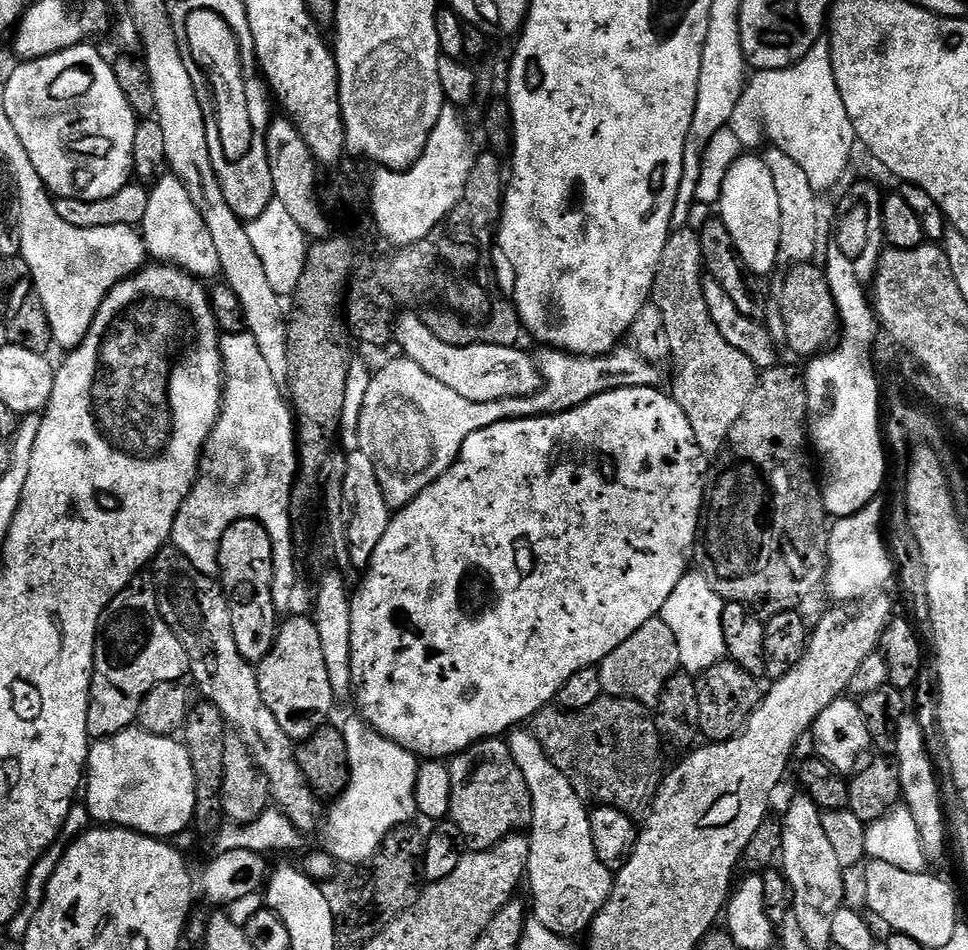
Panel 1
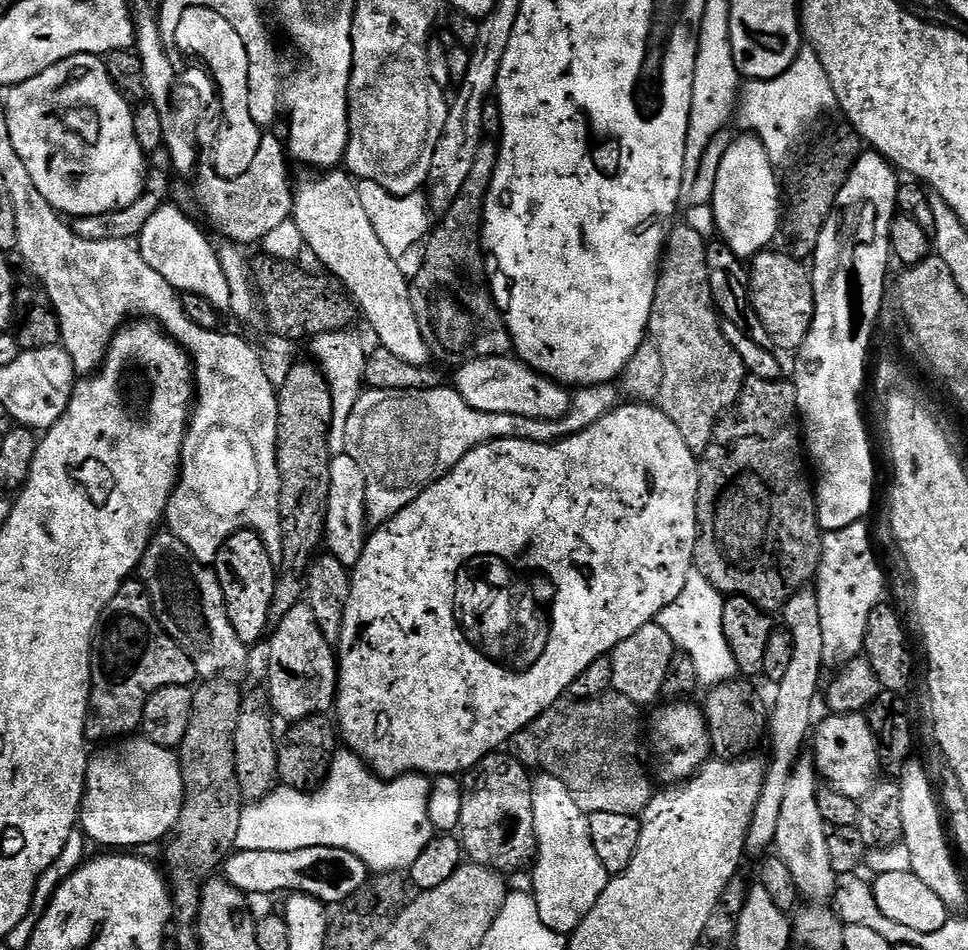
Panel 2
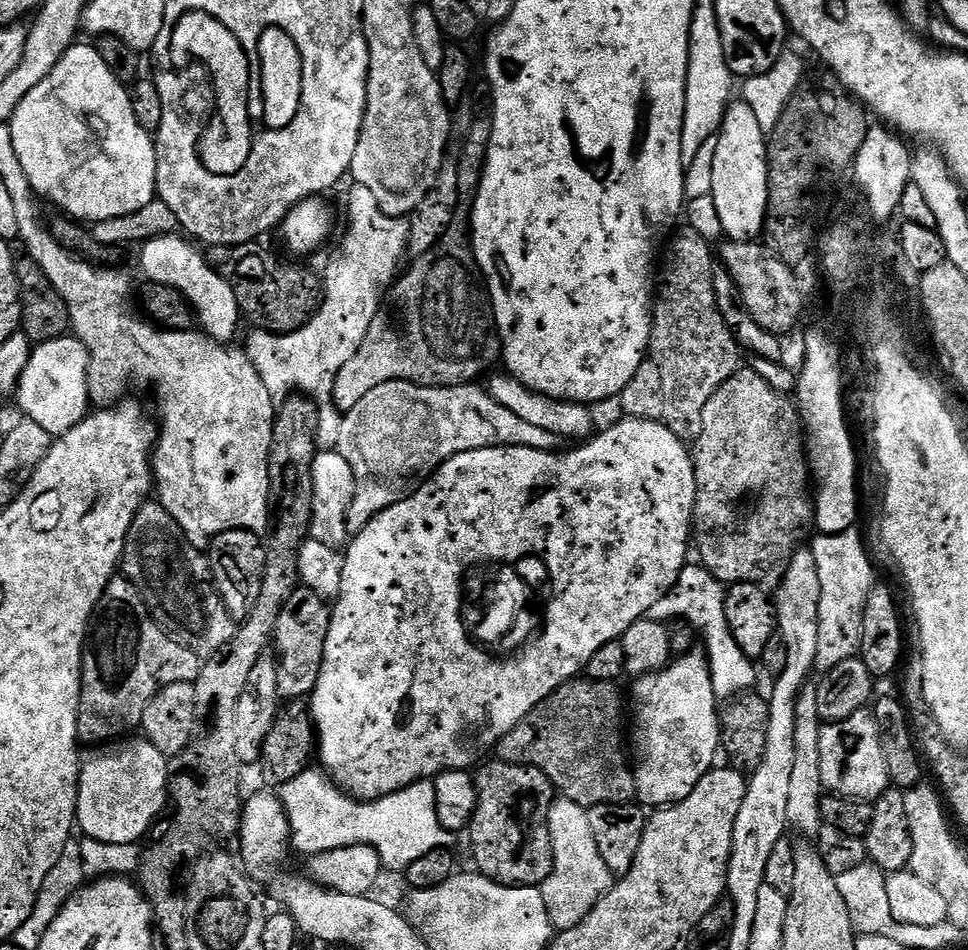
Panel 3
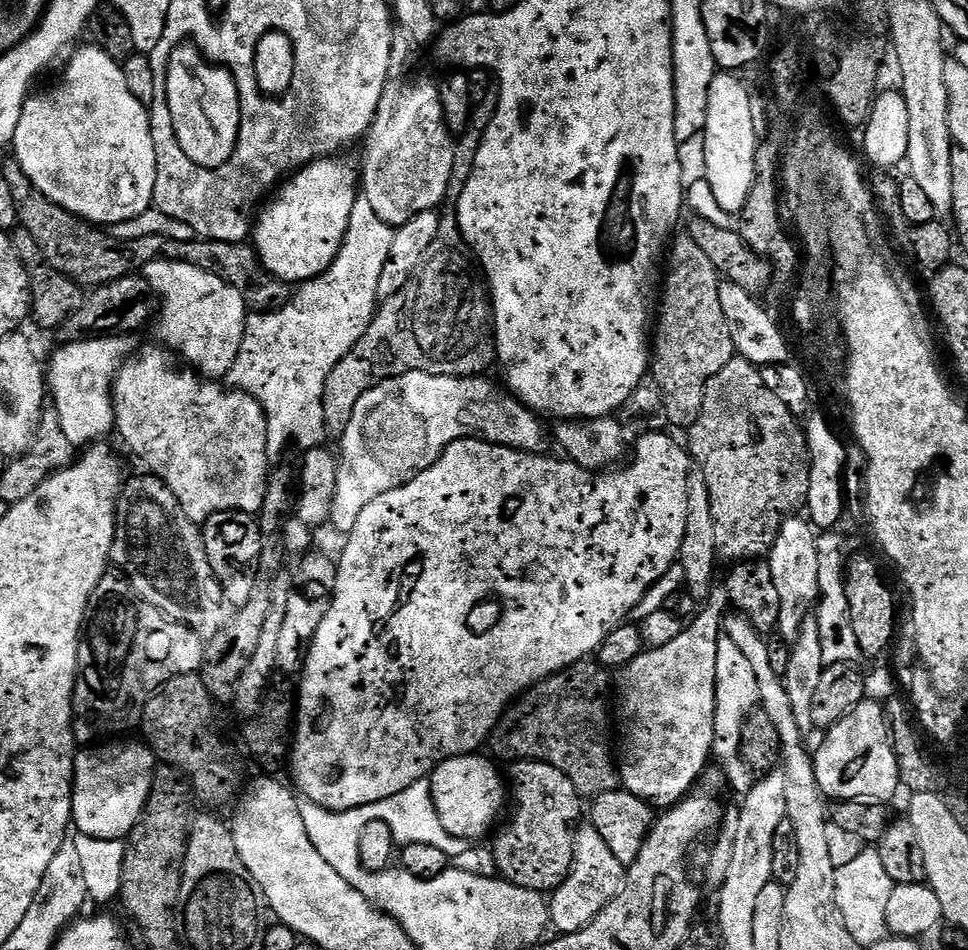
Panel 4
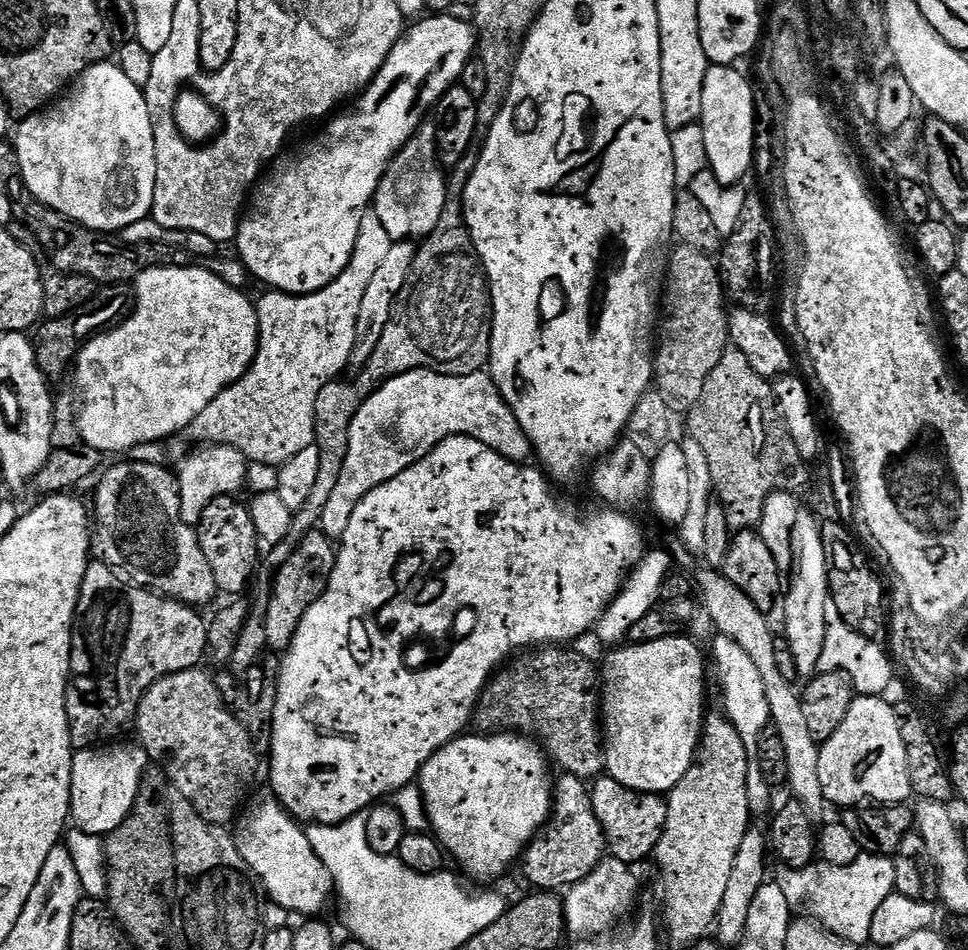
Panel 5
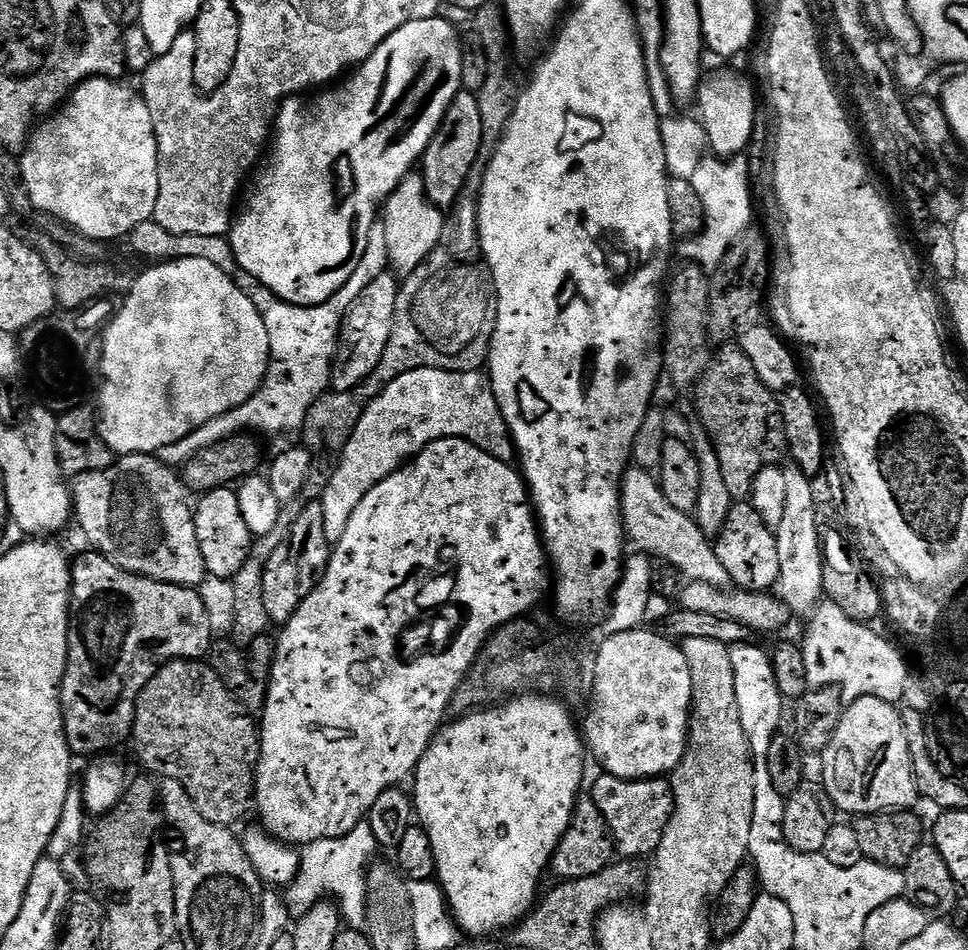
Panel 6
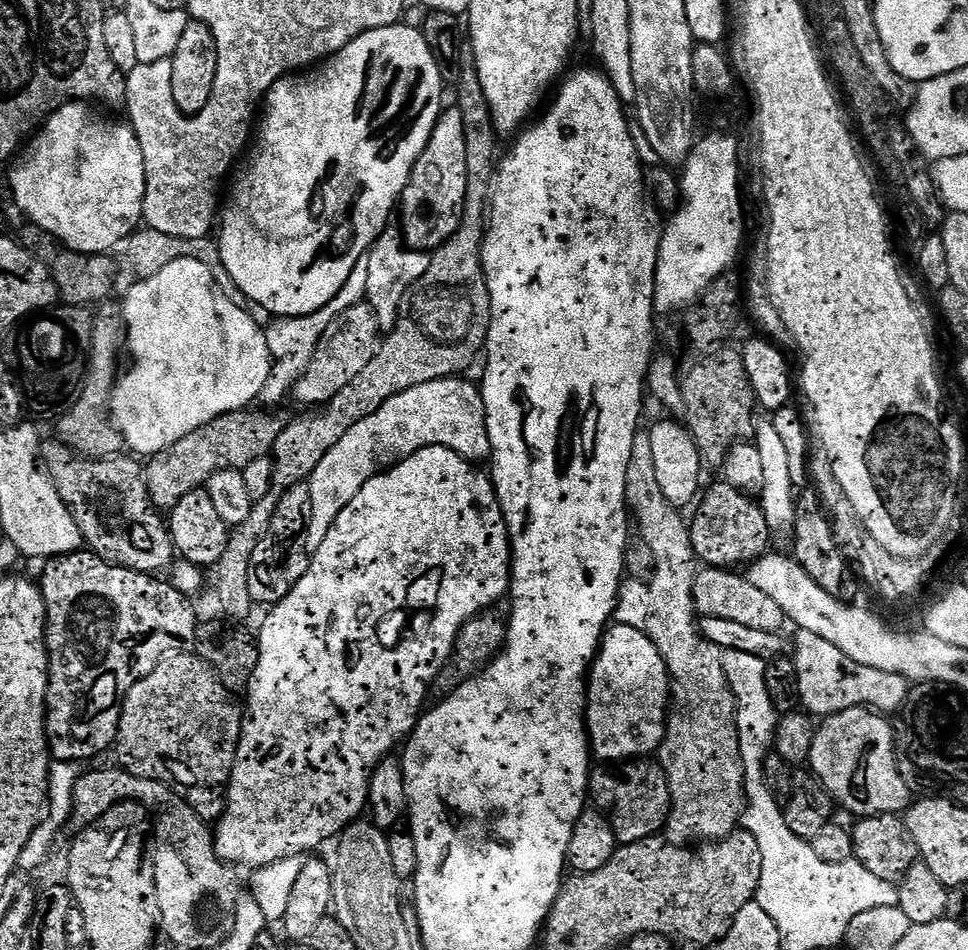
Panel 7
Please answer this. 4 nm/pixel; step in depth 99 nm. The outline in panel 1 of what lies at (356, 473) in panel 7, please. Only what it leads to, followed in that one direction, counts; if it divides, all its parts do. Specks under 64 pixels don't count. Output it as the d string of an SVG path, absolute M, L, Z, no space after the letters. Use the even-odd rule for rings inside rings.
M617 346L604 356L573 356L559 350L544 350L538 356L538 369L543 384L540 391L533 396L523 396L520 400L495 400L494 402L470 402L470 398L462 398L462 394L454 394L450 386L442 386L438 378L430 378L418 362L410 362L403 358L392 360L380 373L372 376L370 386L366 390L366 402L362 402L360 411L360 447L374 462L374 470L378 474L378 482L382 494L386 498L389 509L402 510L426 486L430 486L460 457L462 446L470 434L478 434L486 426L494 426L503 420L519 420L525 416L550 416L558 412L569 412L603 392L619 388L655 388L661 382L657 365L643 360L631 346Z

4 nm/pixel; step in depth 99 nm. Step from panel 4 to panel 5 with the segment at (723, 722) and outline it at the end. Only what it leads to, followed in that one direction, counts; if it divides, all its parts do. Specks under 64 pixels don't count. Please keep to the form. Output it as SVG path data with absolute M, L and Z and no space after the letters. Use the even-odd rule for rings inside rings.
M717 635L710 644L710 660L716 663L716 676L720 679L720 692L724 695L724 705L722 711L728 717L728 721L738 730L742 742L746 746L746 754L749 756L748 773L746 774L746 790L748 791L748 801L750 810L754 814L760 814L768 808L768 803L772 800L773 789L762 778L762 766L754 759L758 754L758 742L764 729L769 727L772 715L770 714L770 702L766 700L766 686L762 684L762 674L758 674L758 666L754 666L754 661L750 659L750 654L738 646L730 638Z

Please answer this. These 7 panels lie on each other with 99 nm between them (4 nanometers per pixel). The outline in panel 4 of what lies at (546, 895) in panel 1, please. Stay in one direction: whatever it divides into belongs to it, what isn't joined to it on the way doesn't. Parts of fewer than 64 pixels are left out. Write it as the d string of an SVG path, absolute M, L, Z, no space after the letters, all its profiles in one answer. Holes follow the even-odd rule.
M585 823L576 833L572 870L566 882L562 882L550 896L551 927L557 928L555 931L560 934L586 927L623 890L625 883L626 865L614 858L610 846L602 842L602 834L598 834L593 824Z

